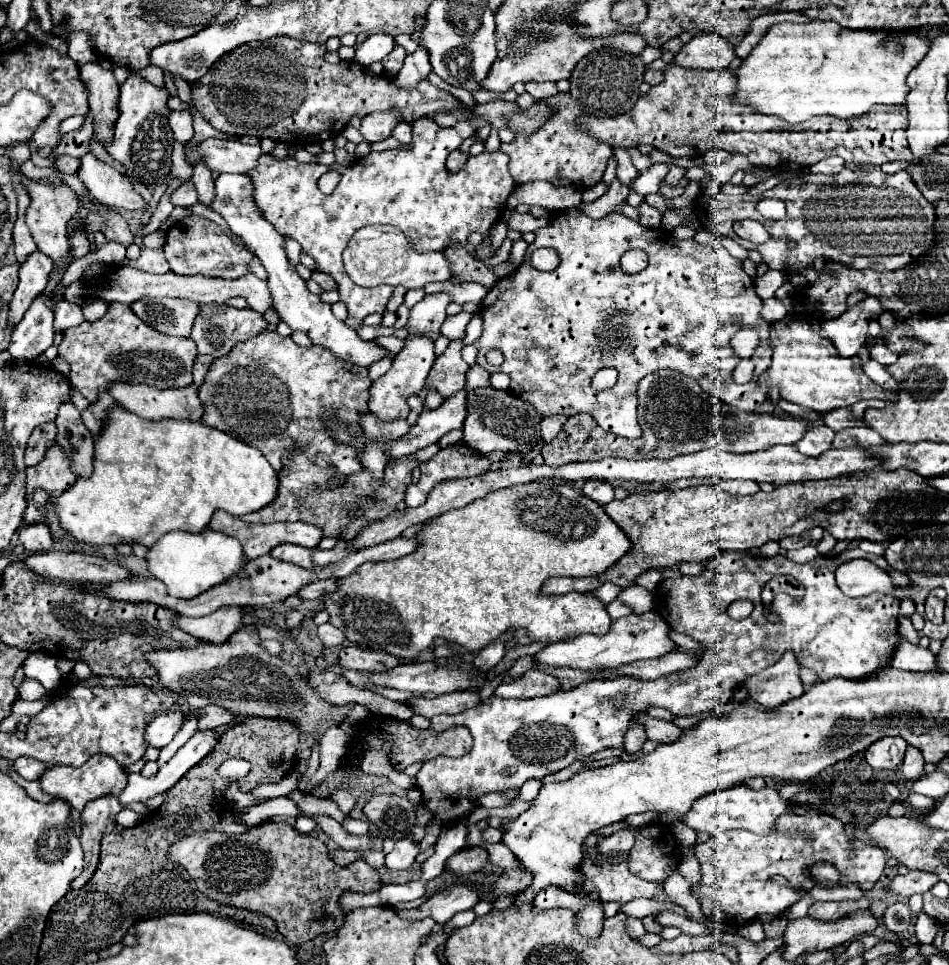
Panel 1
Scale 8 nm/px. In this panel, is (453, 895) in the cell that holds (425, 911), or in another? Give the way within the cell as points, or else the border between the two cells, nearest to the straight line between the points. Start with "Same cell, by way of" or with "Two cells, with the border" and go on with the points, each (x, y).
Same cell, by way of (426, 908)

